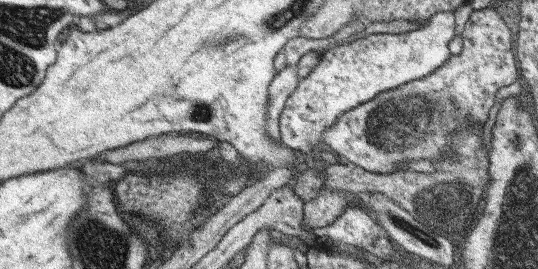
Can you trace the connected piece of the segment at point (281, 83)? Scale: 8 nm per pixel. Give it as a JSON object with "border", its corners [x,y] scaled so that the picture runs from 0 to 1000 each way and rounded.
{"border":[[[533,242],[517,264],[509,294],[500,309],[494,379],[494,502],[504,509],[504,517],[520,517],[517,439],[533,361],[548,331],[552,305],[556,305],[550,268],[550,245]]]}

